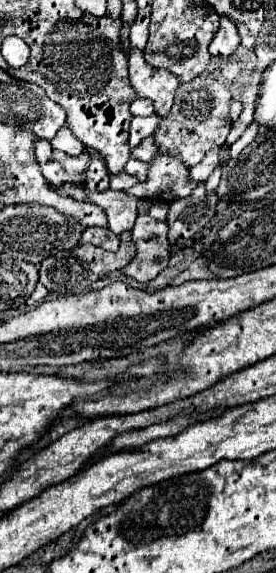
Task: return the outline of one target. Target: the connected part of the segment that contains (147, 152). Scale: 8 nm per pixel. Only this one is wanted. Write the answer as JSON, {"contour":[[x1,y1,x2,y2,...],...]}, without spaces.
{"contour":[[150,137,144,139,140,147,134,147,134,149,132,149,132,157,140,159,140,161,146,161,146,163,152,161,152,157,154,157,156,153,158,153,158,149,156,149,156,141,152,141]]}

